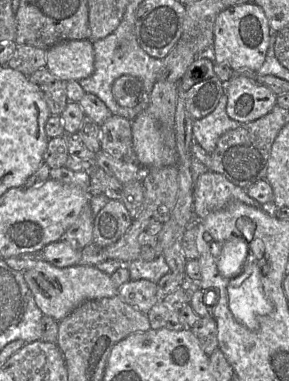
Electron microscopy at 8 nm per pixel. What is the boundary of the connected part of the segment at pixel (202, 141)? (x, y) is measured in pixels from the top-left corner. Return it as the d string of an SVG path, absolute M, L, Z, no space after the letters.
M224 93L210 114L193 121L193 136L196 142L209 154L215 150L217 141L224 133L246 124L232 120L228 116L227 101L227 95Z

